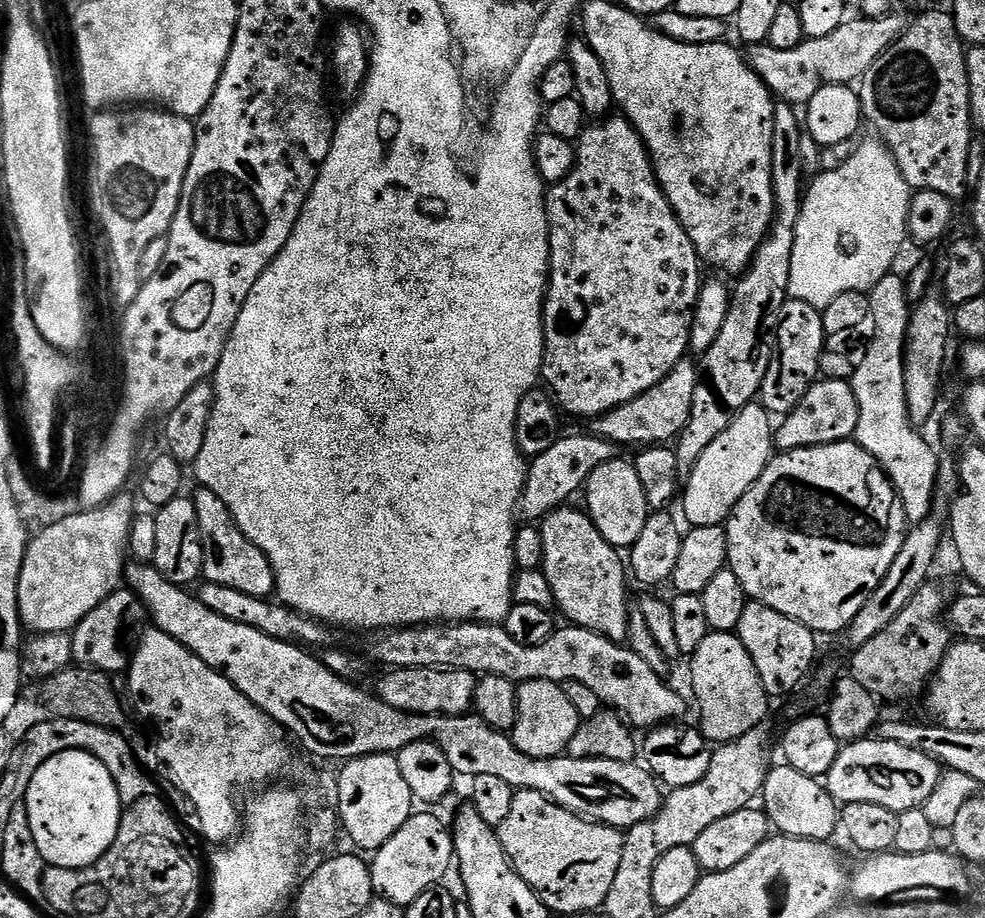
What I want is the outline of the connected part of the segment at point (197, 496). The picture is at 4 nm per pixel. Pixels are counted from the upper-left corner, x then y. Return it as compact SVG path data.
M200 486L191 497L194 510L198 510L198 524L202 526L204 539L204 575L209 584L231 586L233 590L242 590L242 594L271 597L276 591L276 571L258 546L254 546L244 537L244 531L236 525L226 502L214 494L214 490Z

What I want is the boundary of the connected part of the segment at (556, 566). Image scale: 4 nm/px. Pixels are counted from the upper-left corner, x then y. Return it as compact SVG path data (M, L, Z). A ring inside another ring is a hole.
M565 506L556 509L555 512L545 516L539 525L544 546L544 562L542 571L550 582L550 588L556 599L555 607L560 608L559 615L565 616L569 625L585 628L591 632L596 632L608 640L624 642L628 639L628 580L626 575L626 564L620 561L621 553L594 526L591 516L587 511L580 512L573 506Z

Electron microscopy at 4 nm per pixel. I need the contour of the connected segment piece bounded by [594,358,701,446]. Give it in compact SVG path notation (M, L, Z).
M685 358L677 362L674 370L670 370L658 386L650 386L650 390L638 394L638 398L610 410L604 416L595 417L595 435L617 446L664 446L675 441L686 422L690 422L690 410L694 406L694 394L700 381L701 369L697 365L695 368L690 360Z

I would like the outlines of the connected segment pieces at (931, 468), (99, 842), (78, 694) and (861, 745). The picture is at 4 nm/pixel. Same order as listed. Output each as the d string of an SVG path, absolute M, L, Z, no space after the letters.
M888 273L886 278L882 278L882 281L878 282L876 286L872 288L872 291L867 293L867 298L870 304L870 310L874 316L874 330L873 340L869 344L869 348L866 350L866 356L859 366L857 372L850 379L852 389L854 390L854 398L858 398L858 426L856 427L856 434L854 437L855 443L861 444L875 460L880 463L880 467L884 469L884 475L888 477L892 482L892 487L895 488L897 497L901 504L904 505L904 514L908 517L909 521L913 525L918 525L928 517L928 513L932 511L932 499L936 496L936 475L940 469L941 461L936 460L936 452L927 444L926 441L920 437L921 429L917 425L912 423L910 414L908 413L908 407L906 406L906 378L904 377L904 350L908 342L908 327L910 326L910 318L912 317L912 308L910 307L910 297L908 294L907 281L898 276L898 273Z
M63 752L39 765L34 778L30 778L23 805L28 810L30 830L34 830L41 858L45 865L54 868L85 868L98 862L110 850L120 829L122 805L114 778L110 778L110 770L106 770L104 763L89 752Z
M69 666L58 675L25 685L19 698L15 700L13 709L2 721L2 726L13 738L24 738L35 726L56 721L58 718L72 717L80 721L90 718L102 722L105 728L123 727L124 712L112 682L108 674L100 678L90 672L73 672Z
M865 738L841 747L834 766L828 771L826 787L837 805L874 802L874 806L886 806L886 810L899 814L923 808L930 794L934 794L934 786L938 786L941 775L942 765L918 750L910 750L898 742Z

